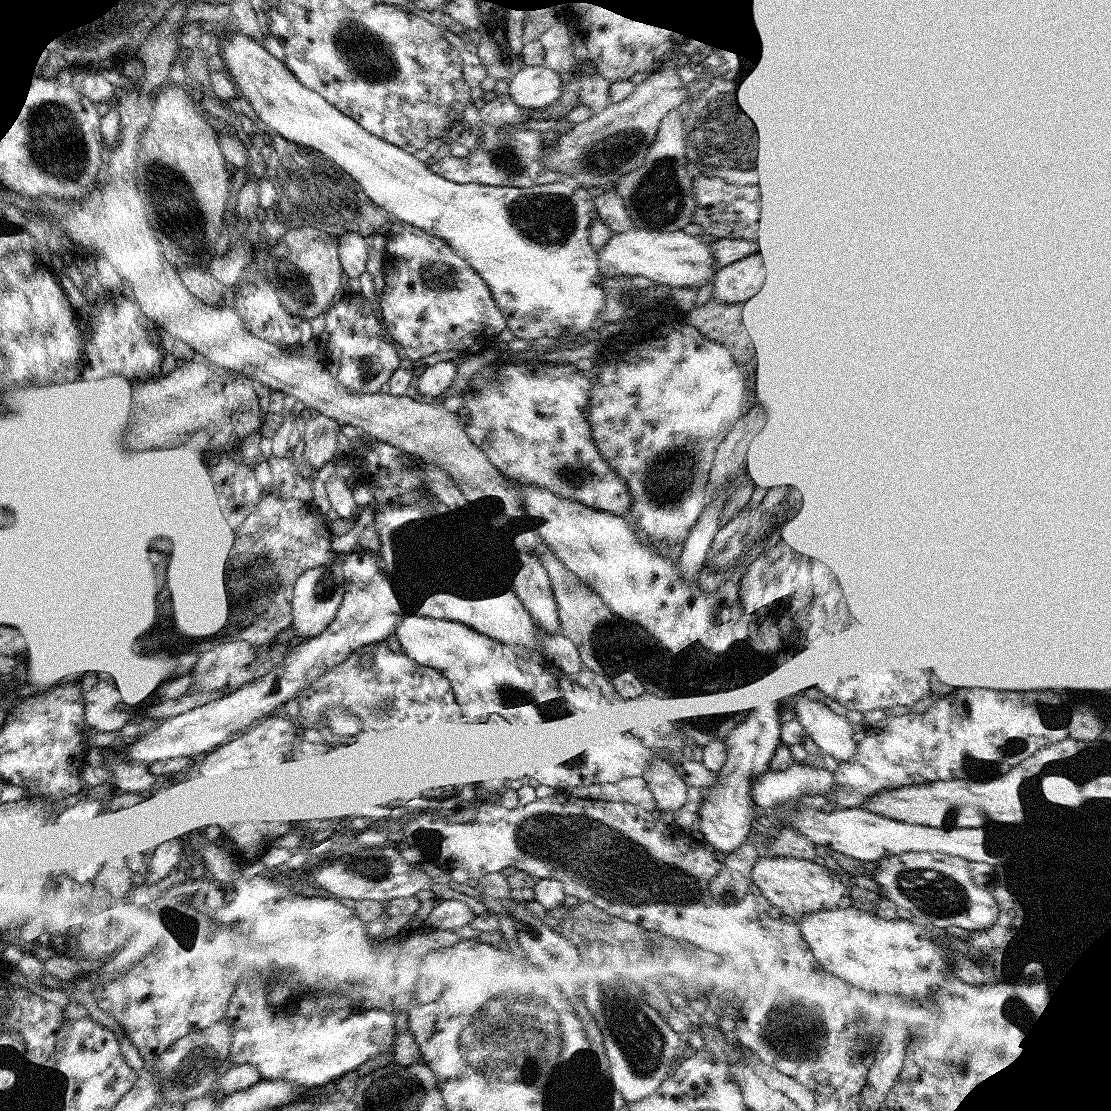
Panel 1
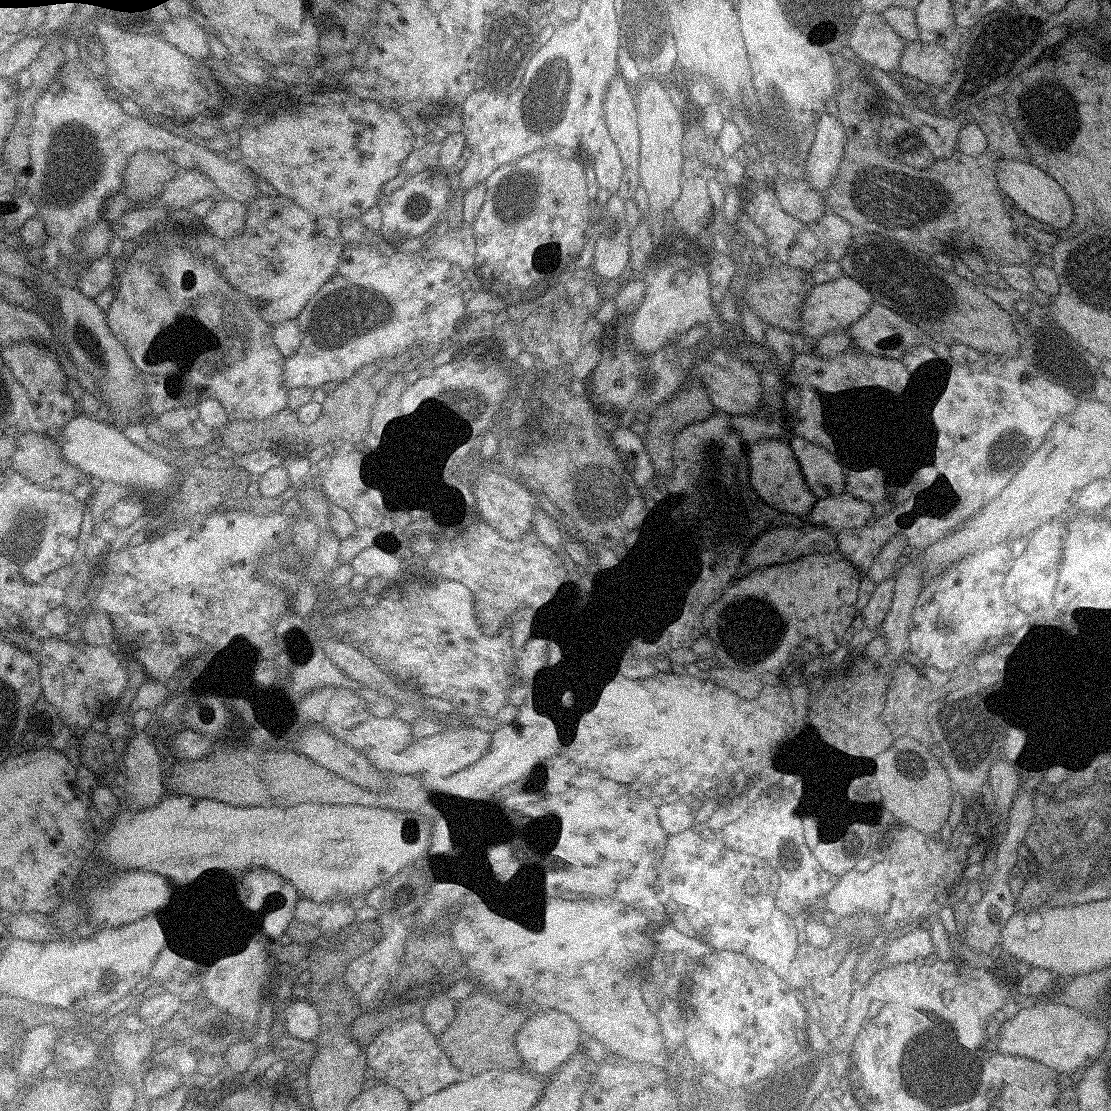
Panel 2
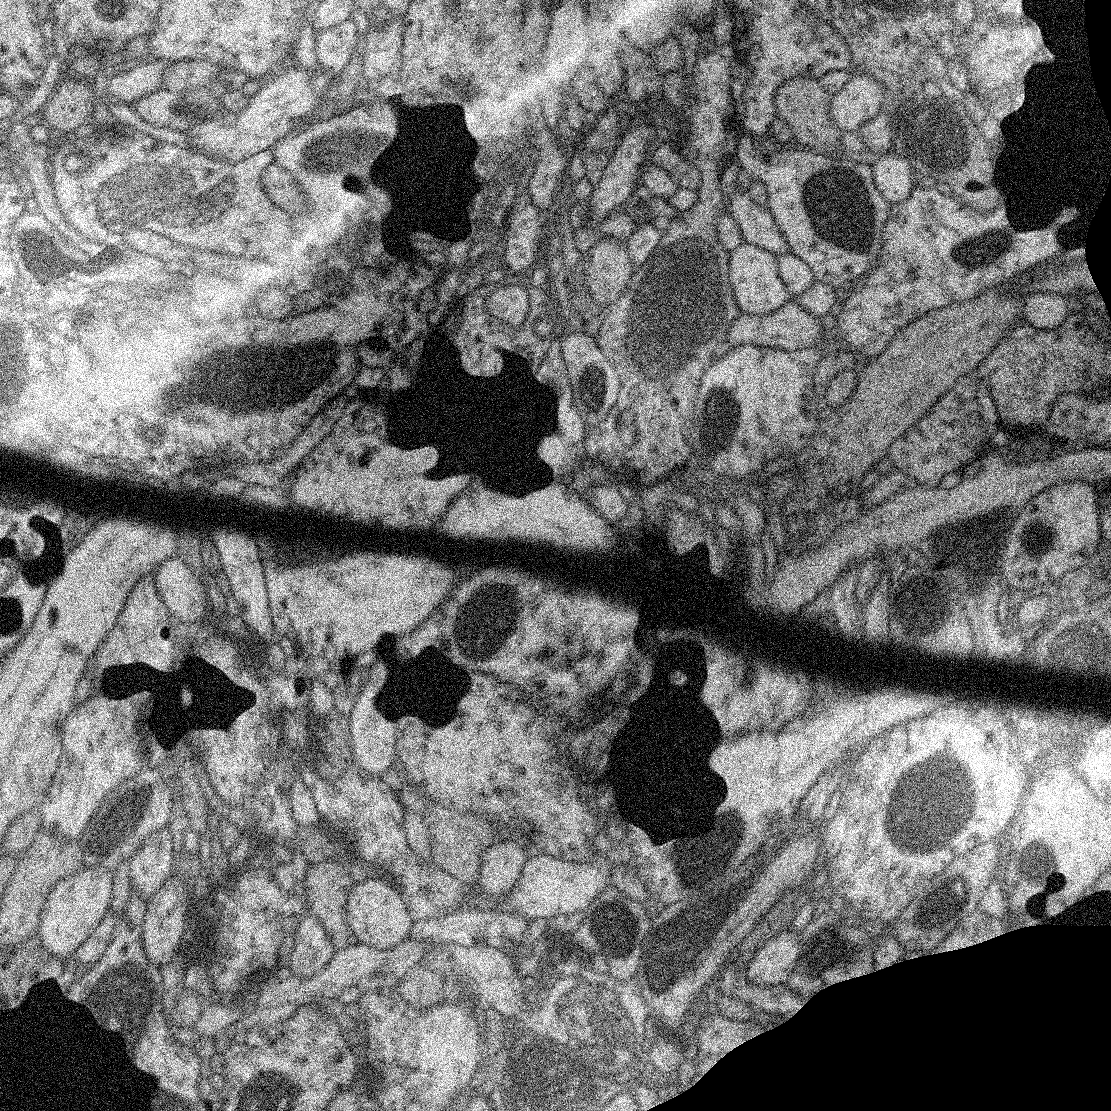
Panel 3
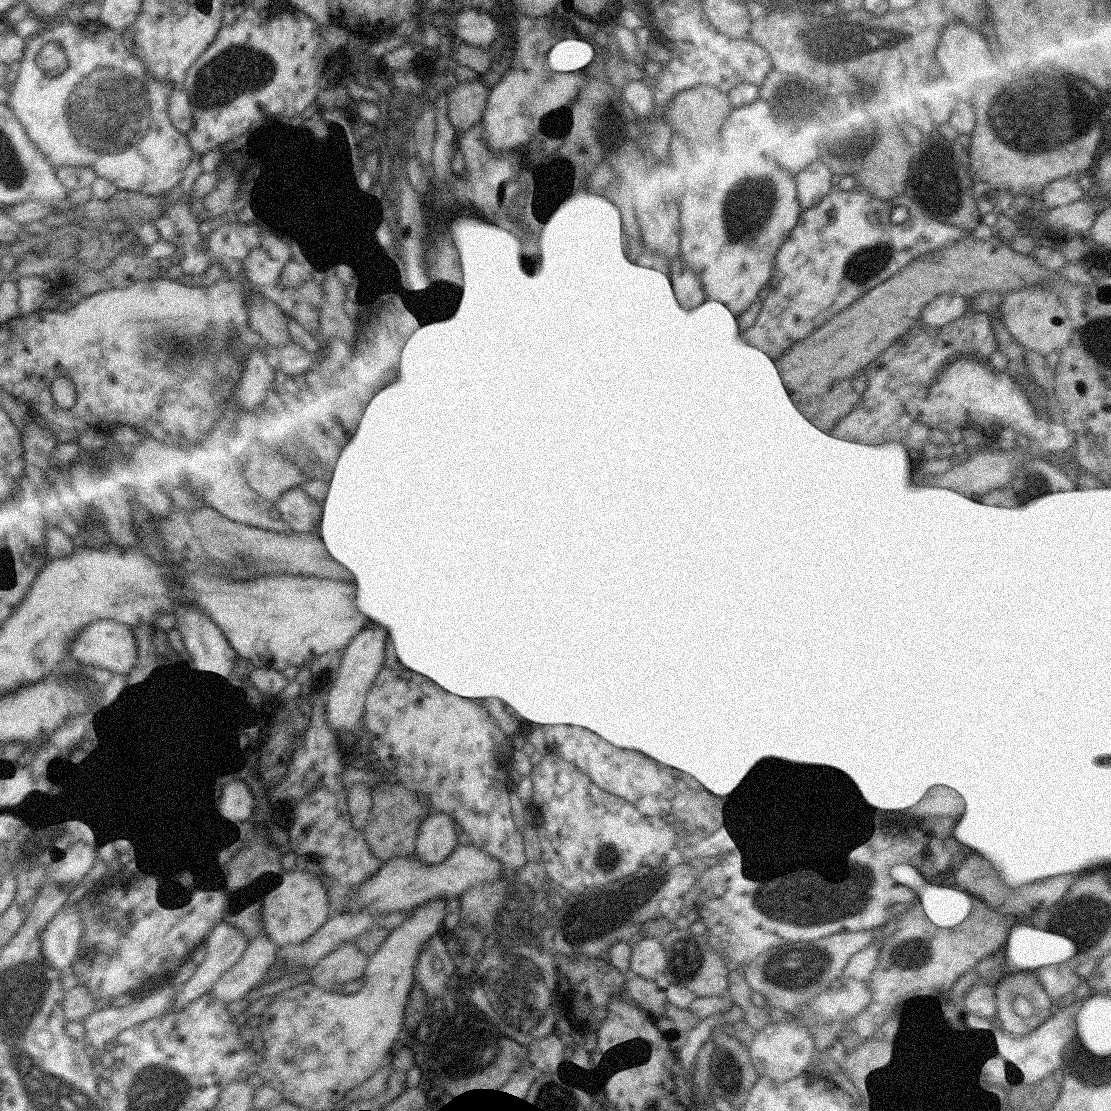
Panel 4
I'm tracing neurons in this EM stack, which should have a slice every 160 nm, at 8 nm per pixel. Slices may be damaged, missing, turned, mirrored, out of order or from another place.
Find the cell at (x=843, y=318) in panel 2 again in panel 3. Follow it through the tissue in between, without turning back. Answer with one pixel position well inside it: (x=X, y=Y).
(x=862, y=100)

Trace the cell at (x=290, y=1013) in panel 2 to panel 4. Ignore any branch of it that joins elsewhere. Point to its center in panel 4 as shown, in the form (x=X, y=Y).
(x=235, y=802)

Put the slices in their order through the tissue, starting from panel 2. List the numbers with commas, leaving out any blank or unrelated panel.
2, 4, 3, 1

